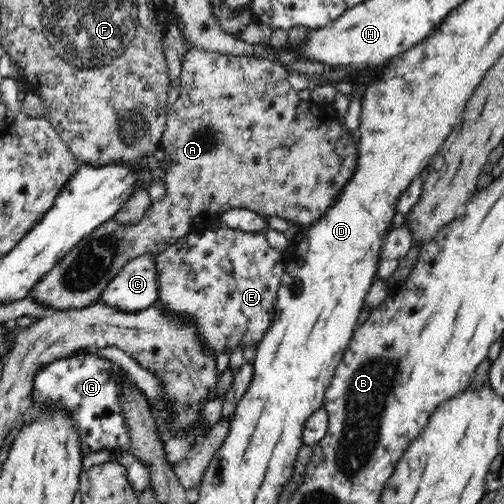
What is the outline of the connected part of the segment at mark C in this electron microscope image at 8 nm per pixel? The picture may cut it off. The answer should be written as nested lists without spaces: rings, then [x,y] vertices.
[[[145,252],[134,257],[104,288],[101,300],[124,311],[139,311],[154,304],[160,296],[158,253]]]

